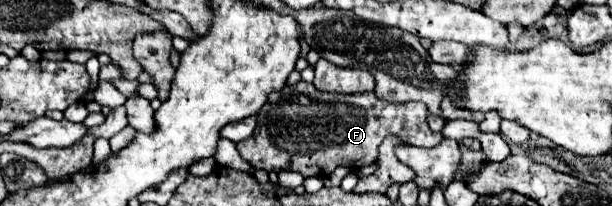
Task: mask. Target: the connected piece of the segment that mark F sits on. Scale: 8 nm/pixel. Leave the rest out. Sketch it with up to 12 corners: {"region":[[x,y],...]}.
{"region":[[271,93],[239,155],[265,171],[329,177],[377,161],[389,133],[443,135],[423,103]]}

